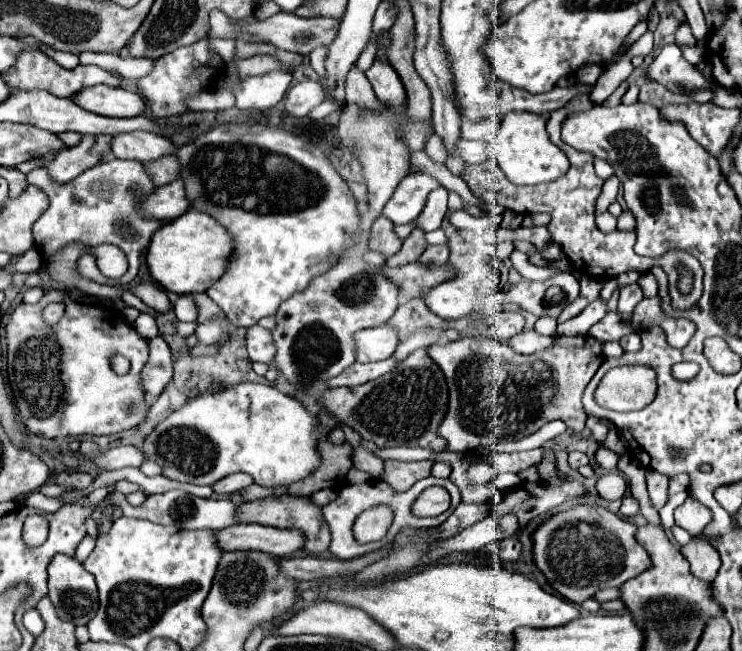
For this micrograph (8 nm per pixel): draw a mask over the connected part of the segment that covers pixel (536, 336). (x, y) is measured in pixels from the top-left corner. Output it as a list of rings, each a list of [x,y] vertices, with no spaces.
[[[523,330],[519,336],[513,336],[511,340],[505,340],[513,350],[521,352],[521,354],[533,354],[537,350],[545,350],[549,348],[549,344],[553,344],[553,340],[557,340],[557,334],[551,336],[543,336],[535,330]]]

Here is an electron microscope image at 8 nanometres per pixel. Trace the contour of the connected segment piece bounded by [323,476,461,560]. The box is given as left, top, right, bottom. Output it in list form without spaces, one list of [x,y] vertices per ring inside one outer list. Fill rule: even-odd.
[[[433,476],[423,478],[423,480],[419,480],[413,488],[409,488],[407,492],[401,492],[401,494],[395,492],[395,490],[391,490],[391,486],[385,484],[383,480],[367,480],[367,482],[363,482],[363,484],[349,484],[349,486],[345,486],[345,488],[339,492],[339,496],[337,496],[333,502],[329,502],[329,504],[323,506],[323,518],[327,520],[329,530],[331,530],[329,552],[331,552],[335,558],[339,558],[339,560],[353,560],[353,558],[357,558],[357,556],[365,556],[365,554],[369,554],[369,552],[375,552],[375,550],[381,550],[381,548],[389,548],[389,546],[393,544],[395,536],[397,536],[403,528],[431,528],[431,526],[441,526],[441,524],[451,516],[451,512],[457,508],[459,502],[461,502],[459,488],[457,488],[451,480],[447,480],[447,478],[433,478]],[[429,486],[443,486],[443,488],[447,488],[449,494],[451,494],[451,506],[449,506],[447,512],[443,512],[443,514],[439,514],[439,516],[435,516],[435,518],[415,518],[415,516],[411,514],[411,504],[413,504],[413,500],[415,500],[425,488],[429,488]],[[381,504],[385,504],[385,506],[389,506],[389,508],[393,510],[393,514],[395,514],[393,526],[389,528],[389,532],[387,532],[387,536],[385,536],[383,540],[373,542],[373,544],[357,544],[355,538],[353,538],[353,534],[351,534],[353,520],[355,520],[357,514],[361,514],[363,510],[373,508],[373,506],[381,506]]]

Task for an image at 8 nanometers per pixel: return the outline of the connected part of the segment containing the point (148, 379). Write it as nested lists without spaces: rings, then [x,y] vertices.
[[[155,336],[149,340],[149,362],[141,370],[141,384],[143,392],[155,400],[163,388],[171,382],[173,376],[173,360],[171,360],[171,350],[167,342],[161,336]]]

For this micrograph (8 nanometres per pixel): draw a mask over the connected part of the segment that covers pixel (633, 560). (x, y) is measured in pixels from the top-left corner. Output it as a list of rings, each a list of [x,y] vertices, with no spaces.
[[[577,504],[537,526],[531,536],[533,562],[563,598],[581,604],[595,590],[617,588],[649,568],[649,556],[635,542],[635,530],[637,526],[599,504]]]

